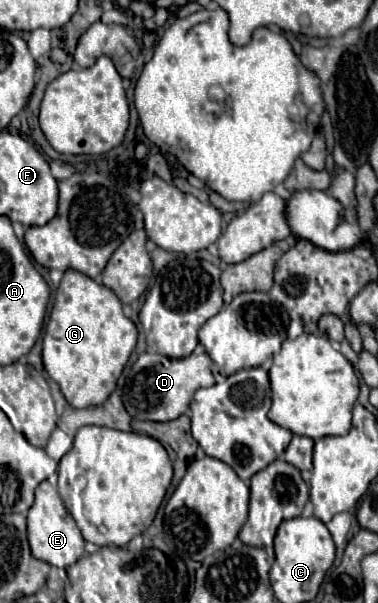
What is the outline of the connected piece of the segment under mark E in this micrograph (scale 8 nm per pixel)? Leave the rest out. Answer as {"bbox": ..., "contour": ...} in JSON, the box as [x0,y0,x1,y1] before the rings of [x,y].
{"bbox":[27,480,85,568],"contour":[[[47,480],[41,482],[35,490],[35,502],[27,514],[27,528],[29,528],[29,544],[33,556],[51,566],[67,568],[75,564],[85,552],[85,538],[81,536],[71,514],[65,510],[57,488],[53,488]]]}

